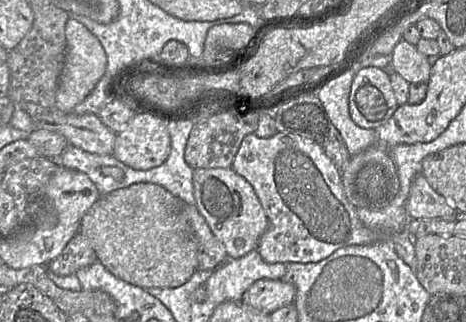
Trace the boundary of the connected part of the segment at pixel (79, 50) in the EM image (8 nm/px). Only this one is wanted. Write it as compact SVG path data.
M71 16L66 22L65 35L66 53L58 82L55 109L69 113L92 92L102 78L106 69L107 57L97 37Z

